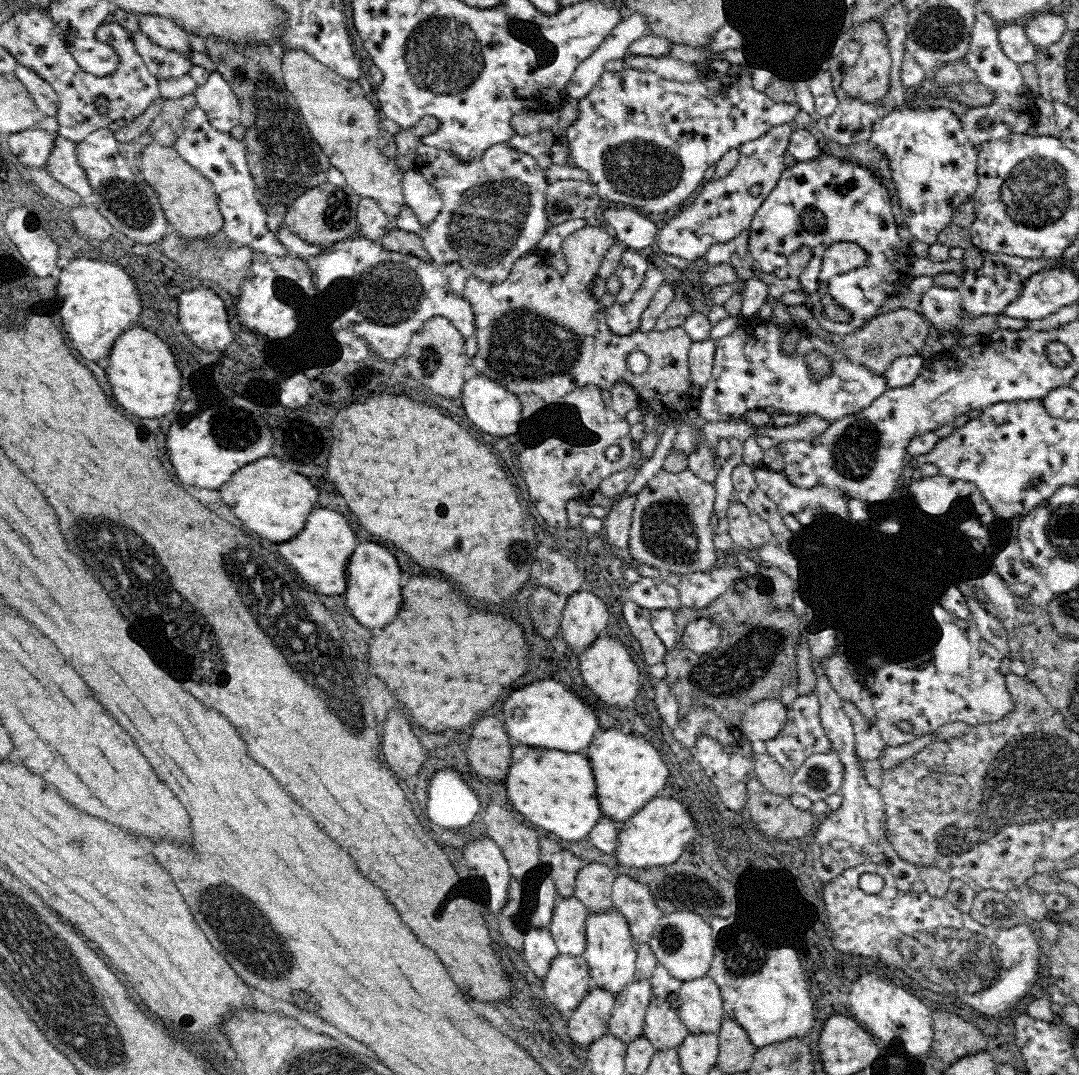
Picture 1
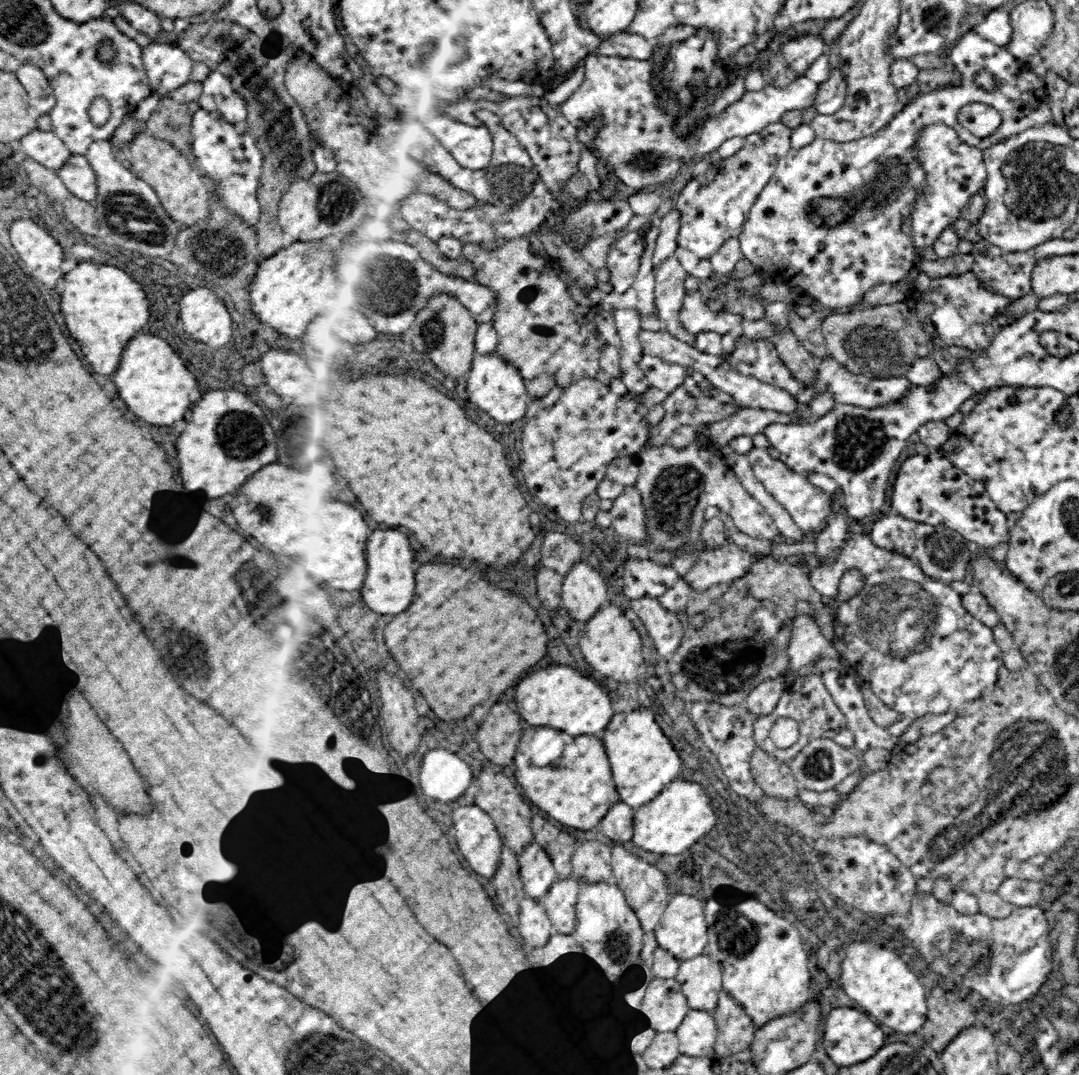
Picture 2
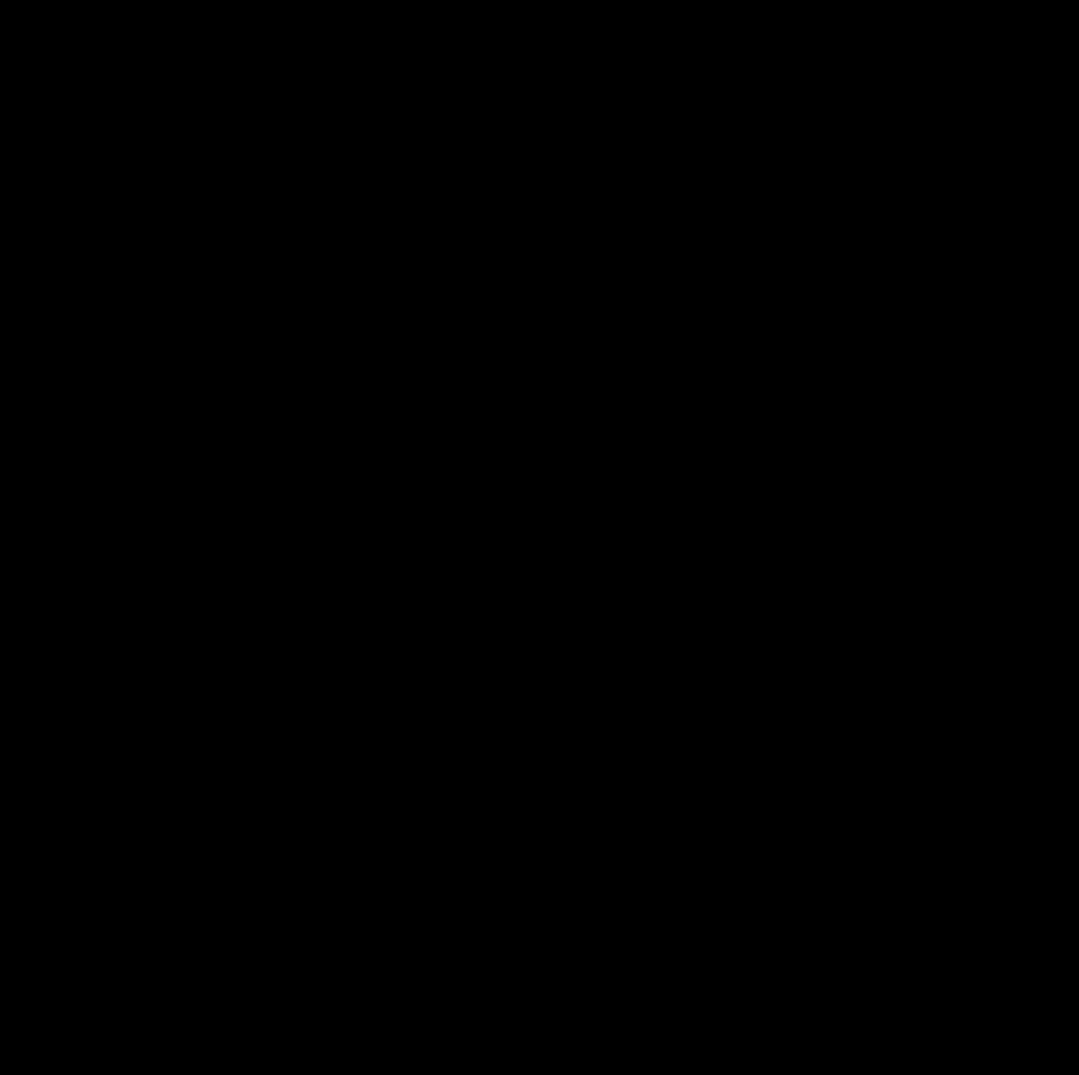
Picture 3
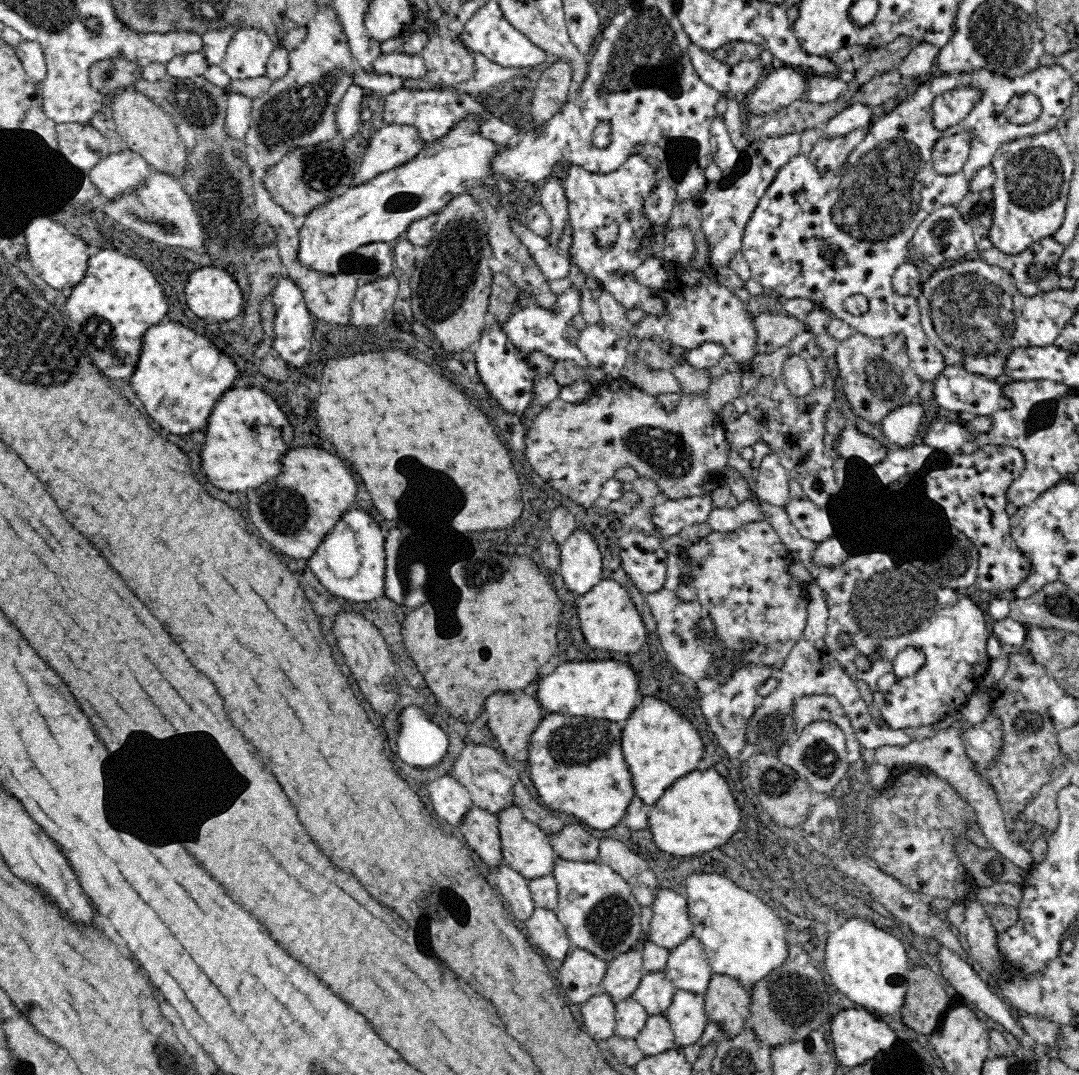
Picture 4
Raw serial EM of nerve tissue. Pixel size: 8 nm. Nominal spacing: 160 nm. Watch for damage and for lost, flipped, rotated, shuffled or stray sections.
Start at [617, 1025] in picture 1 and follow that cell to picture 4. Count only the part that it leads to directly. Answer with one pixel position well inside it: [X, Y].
[624, 975]

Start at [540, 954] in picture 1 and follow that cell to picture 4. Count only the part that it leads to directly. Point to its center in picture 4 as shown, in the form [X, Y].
[515, 887]

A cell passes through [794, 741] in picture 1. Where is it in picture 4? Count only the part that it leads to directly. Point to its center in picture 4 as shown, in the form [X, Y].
[821, 707]

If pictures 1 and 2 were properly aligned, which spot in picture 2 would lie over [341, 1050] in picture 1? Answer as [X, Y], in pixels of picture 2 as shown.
[343, 1043]

